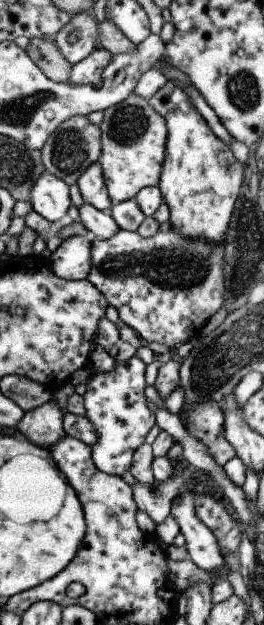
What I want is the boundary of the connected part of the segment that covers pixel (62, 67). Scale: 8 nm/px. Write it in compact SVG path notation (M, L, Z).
M44 36L44 38L30 39L26 50L30 60L42 70L42 72L54 82L64 83L70 78L74 65L64 58L56 46L56 36Z

